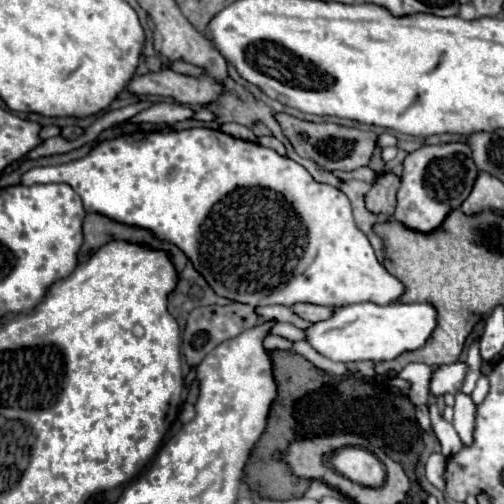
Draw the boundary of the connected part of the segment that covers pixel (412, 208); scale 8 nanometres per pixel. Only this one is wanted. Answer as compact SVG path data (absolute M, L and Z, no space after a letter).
M446 142L446 144L424 144L422 148L410 152L404 158L402 186L396 196L394 218L414 232L434 232L442 220L452 210L462 206L462 200L470 196L470 188L478 178L480 170L472 160L470 146L466 142Z

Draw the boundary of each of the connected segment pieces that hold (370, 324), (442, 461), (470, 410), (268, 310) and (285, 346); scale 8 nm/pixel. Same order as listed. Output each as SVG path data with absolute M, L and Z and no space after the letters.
M374 302L350 304L334 308L334 316L324 322L316 322L306 330L306 340L322 356L334 362L384 362L396 360L402 352L414 352L426 344L438 324L438 312L430 302L402 304L392 302L386 306Z
M432 454L426 464L426 478L438 488L444 490L446 484L442 484L442 472L446 468L446 458L442 454Z
M458 392L456 394L456 404L454 404L454 428L462 440L462 444L472 444L474 442L474 408L476 404L472 402L470 396Z
M258 306L256 312L268 320L268 318L276 318L280 322L290 322L298 328L306 328L306 324L310 324L308 320L302 320L300 316L294 316L294 312L288 308L288 306Z
M269 334L264 339L264 347L266 350L279 349L292 351L292 345L292 341L277 335Z

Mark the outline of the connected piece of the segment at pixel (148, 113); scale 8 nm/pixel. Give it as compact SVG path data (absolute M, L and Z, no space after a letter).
M160 102L154 104L150 108L144 108L142 112L138 112L134 118L126 120L130 124L142 124L142 122L150 122L150 124L176 124L180 120L186 120L194 114L192 108L188 106L180 106L176 102Z

